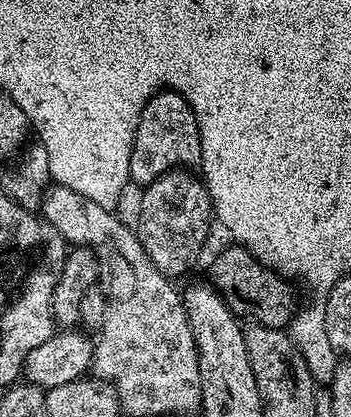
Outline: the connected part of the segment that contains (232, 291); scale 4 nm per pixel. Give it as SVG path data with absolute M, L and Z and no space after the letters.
M232 247L223 249L210 262L208 283L216 288L217 293L225 300L225 305L242 321L280 329L292 325L293 317L299 311L297 296L292 288L294 285L286 277L280 276L274 268L266 266L246 248Z

